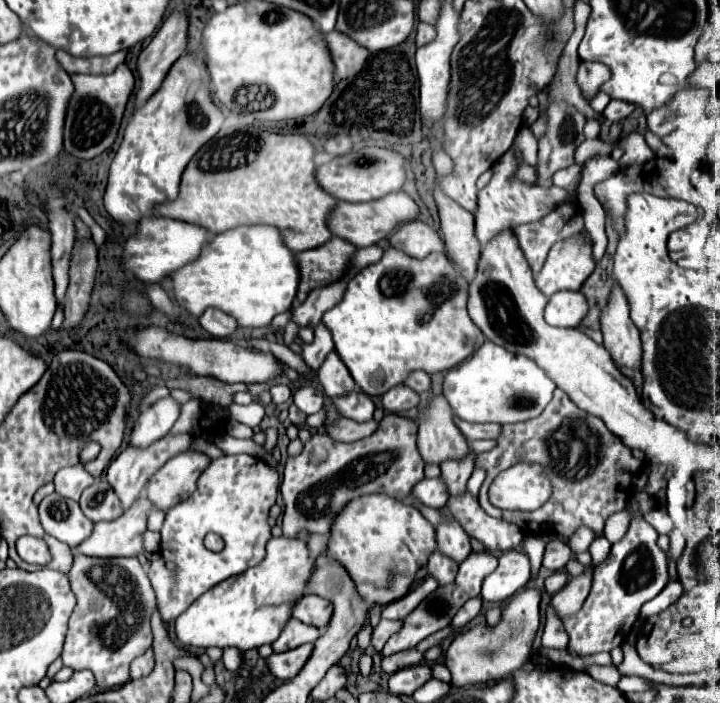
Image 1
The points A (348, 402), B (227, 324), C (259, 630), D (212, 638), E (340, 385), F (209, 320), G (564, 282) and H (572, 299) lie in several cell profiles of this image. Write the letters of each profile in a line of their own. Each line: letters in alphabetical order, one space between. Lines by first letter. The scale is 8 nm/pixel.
A
B F
C D
E
G
H

